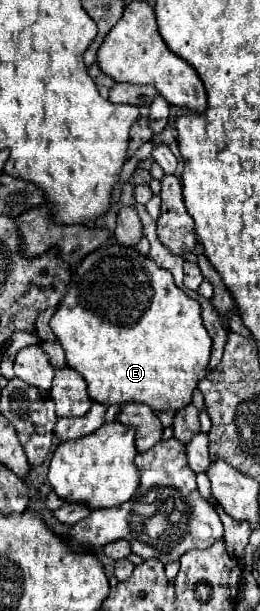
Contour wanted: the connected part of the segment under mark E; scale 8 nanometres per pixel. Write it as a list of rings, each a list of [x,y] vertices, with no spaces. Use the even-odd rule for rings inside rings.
[[[114,243],[86,255],[74,269],[50,327],[66,351],[68,365],[86,379],[90,399],[102,405],[146,403],[154,411],[178,411],[190,403],[194,387],[208,371],[212,339],[202,325],[200,303],[178,289],[170,273],[140,255],[136,247]]]

